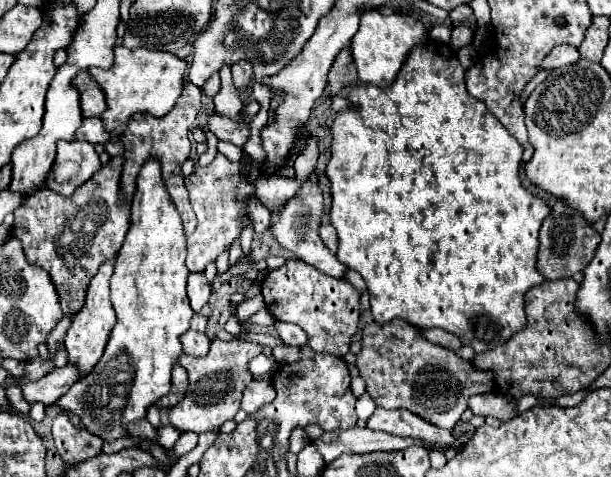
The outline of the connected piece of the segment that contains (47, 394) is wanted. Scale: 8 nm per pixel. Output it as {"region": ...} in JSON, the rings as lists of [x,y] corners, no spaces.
{"region":[[[67,364],[63,368],[55,368],[53,372],[49,372],[47,376],[43,376],[37,382],[29,382],[23,386],[23,398],[29,404],[45,404],[51,406],[55,404],[63,394],[67,394],[67,390],[73,386],[73,382],[77,382],[79,372],[73,364]]]}

